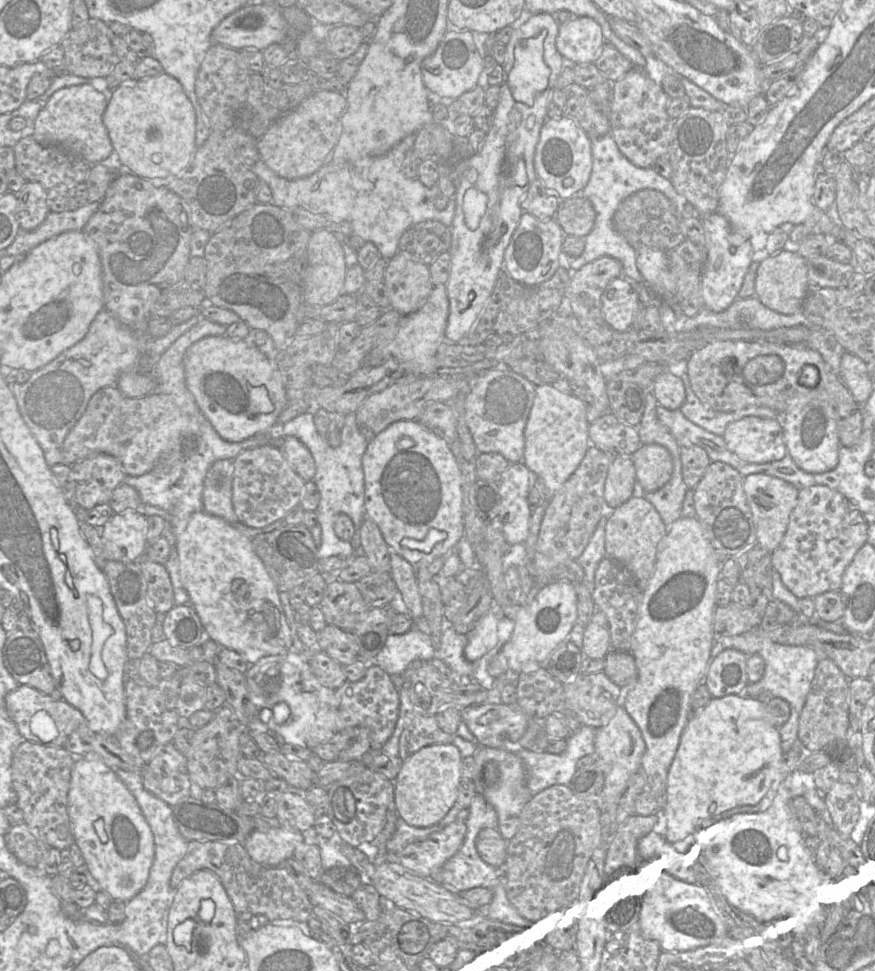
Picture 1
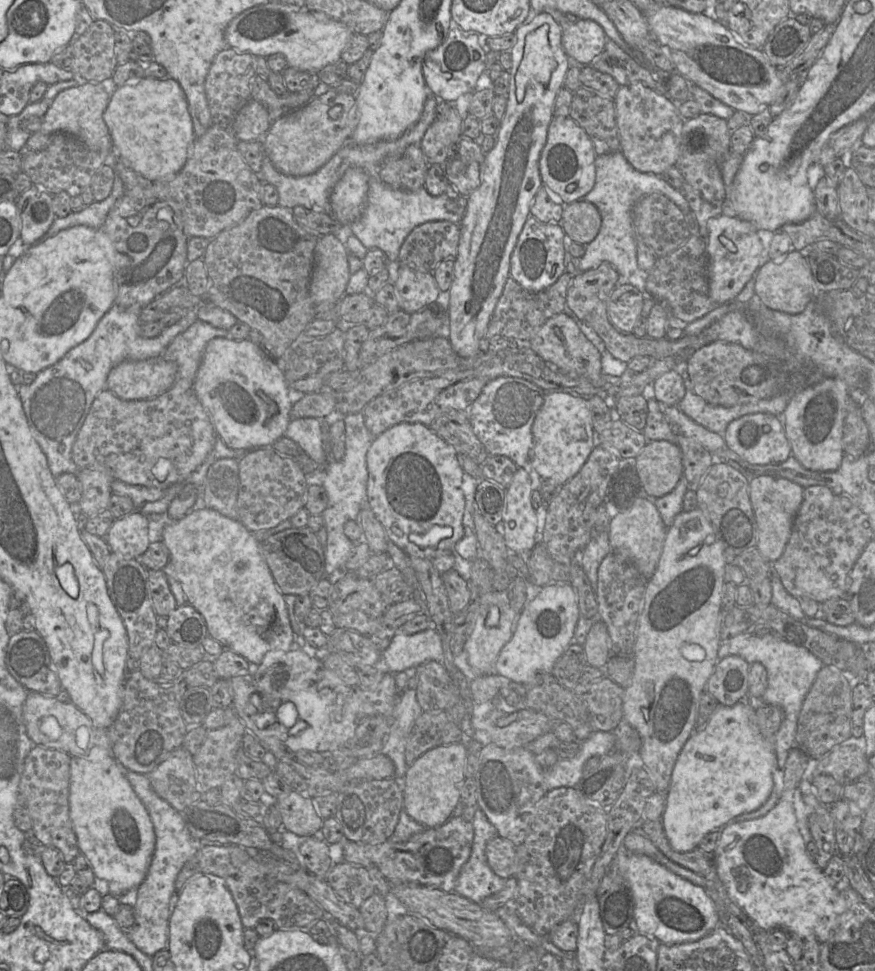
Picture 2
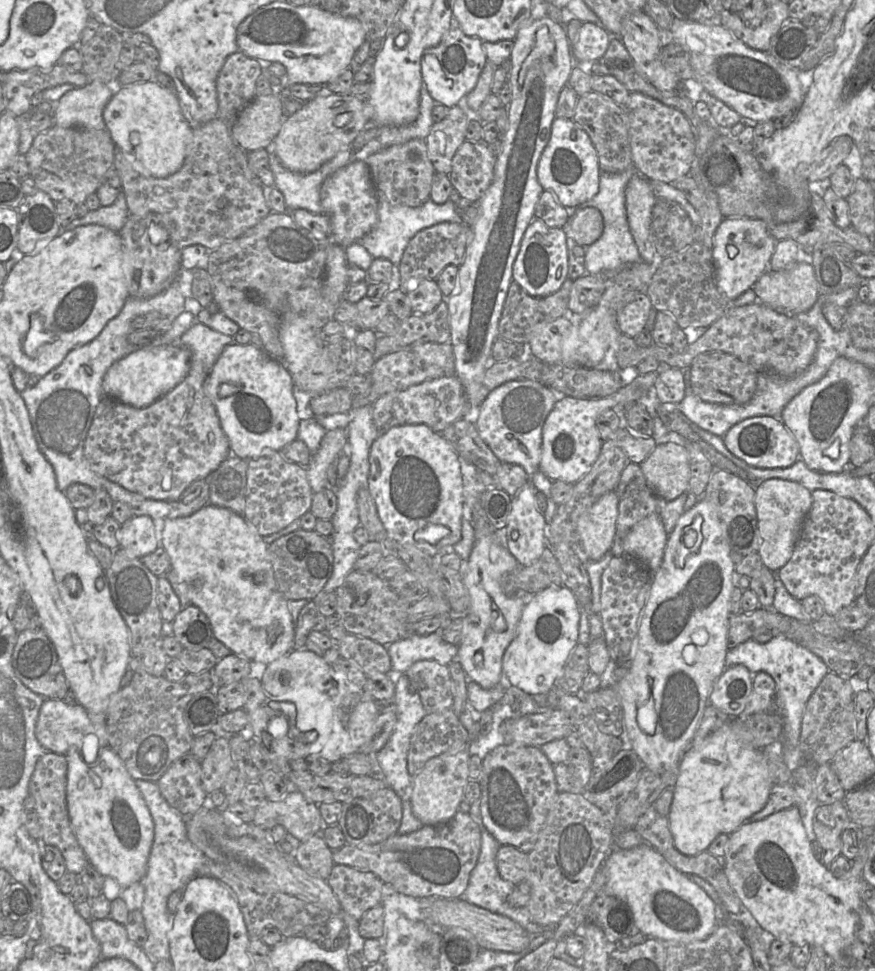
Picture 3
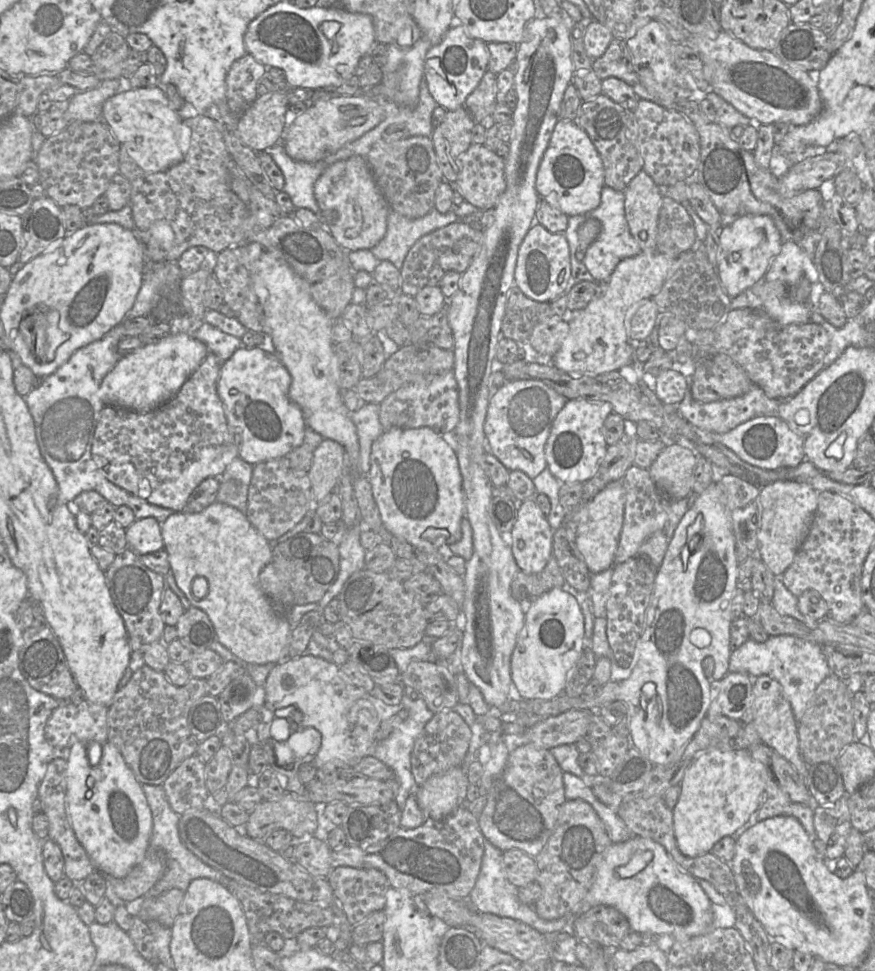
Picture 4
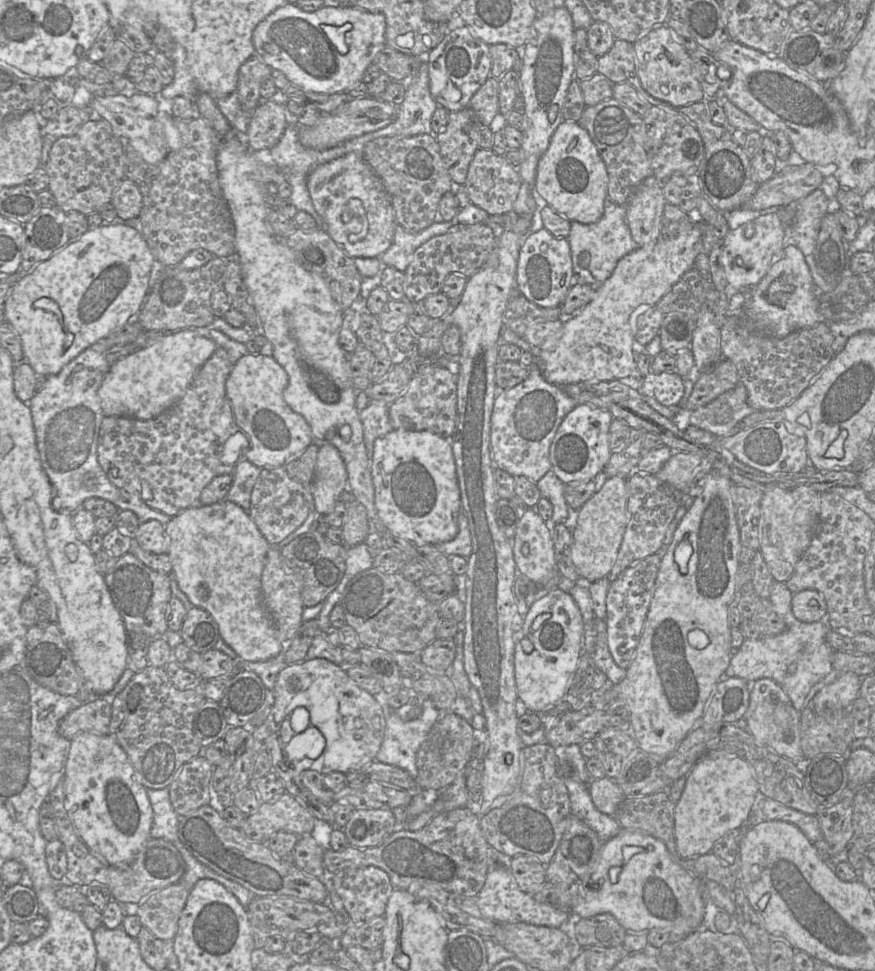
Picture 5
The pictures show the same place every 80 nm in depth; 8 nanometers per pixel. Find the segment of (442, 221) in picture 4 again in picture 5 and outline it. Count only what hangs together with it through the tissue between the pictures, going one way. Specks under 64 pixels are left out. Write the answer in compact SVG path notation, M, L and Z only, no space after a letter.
M455 216L448 222L435 221L429 227L416 233L410 233L397 224L391 246L379 257L382 265L405 272L419 246L434 236L446 233L457 223Z

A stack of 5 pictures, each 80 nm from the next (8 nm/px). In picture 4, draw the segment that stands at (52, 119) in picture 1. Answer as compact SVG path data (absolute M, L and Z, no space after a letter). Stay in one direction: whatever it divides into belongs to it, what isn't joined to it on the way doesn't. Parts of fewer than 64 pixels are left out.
M105 79L94 89L78 91L68 101L65 110L69 122L91 122L102 119L103 103L120 91L131 89L129 80Z

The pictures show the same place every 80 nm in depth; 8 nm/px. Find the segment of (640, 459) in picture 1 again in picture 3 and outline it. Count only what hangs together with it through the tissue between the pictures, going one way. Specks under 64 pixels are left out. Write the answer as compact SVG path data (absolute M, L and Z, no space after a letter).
M668 442L658 444L651 454L639 464L650 489L661 499L671 501L687 492L690 481L689 454L685 447Z

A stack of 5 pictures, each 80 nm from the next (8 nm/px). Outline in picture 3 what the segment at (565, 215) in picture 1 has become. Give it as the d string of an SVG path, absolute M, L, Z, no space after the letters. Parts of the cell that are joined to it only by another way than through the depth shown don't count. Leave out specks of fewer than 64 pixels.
M580 206L569 212L569 225L576 244L589 247L595 243L604 231L601 212L591 206Z

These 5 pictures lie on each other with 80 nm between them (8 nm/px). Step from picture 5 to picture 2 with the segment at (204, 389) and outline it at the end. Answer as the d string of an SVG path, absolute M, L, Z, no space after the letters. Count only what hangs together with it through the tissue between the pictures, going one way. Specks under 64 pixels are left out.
M199 320L184 331L182 340L186 341L183 346L190 348L191 353L190 356L184 355L181 378L169 390L154 398L123 400L107 389L102 390L92 403L72 447L72 458L77 467L105 471L113 480L130 485L162 489L185 482L210 454L217 438L212 419L193 388L206 345L217 337L230 338L227 330L215 328Z

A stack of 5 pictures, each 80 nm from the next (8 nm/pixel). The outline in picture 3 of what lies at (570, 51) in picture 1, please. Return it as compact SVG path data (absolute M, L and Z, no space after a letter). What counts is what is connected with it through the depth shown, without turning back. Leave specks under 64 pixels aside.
M584 22L577 35L577 42L572 45L573 57L583 62L595 62L607 51L611 36L604 26Z

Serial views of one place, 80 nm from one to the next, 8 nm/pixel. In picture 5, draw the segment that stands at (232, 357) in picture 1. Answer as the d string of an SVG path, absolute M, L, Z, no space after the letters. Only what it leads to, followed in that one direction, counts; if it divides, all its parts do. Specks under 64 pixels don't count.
M249 353L234 363L226 380L226 394L234 418L249 439L249 446L244 453L245 459L261 469L284 466L289 459L313 443L309 424L283 398L288 381L287 372L272 355Z

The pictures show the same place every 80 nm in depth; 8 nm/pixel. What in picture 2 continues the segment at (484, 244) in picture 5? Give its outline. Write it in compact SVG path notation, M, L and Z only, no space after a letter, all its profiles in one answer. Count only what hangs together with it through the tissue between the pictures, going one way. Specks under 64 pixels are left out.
M429 221L415 227L404 240L398 257L400 265L433 273L445 259L455 259L460 226L449 221Z

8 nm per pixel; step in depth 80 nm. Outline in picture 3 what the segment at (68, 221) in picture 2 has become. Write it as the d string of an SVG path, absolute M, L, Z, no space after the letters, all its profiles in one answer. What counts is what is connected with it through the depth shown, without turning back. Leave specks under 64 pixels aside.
M121 190L114 203L89 211L85 216L78 217L69 225L62 227L61 231L71 230L81 225L98 224L119 232L126 222L127 215L128 206L126 197Z

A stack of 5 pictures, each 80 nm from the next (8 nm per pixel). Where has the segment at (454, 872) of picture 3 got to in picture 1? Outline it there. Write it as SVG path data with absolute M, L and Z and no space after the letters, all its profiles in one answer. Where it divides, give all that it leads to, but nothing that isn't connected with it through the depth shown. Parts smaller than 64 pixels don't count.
M455 820L426 840L411 843L400 852L373 848L373 855L382 856L389 863L398 864L408 872L436 882L435 878L443 865L461 848L466 831L466 824Z

